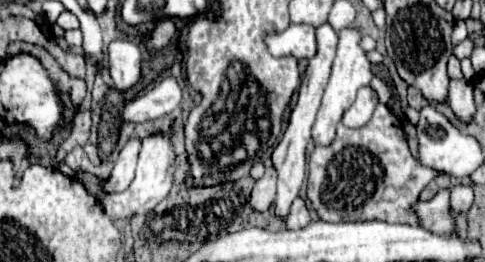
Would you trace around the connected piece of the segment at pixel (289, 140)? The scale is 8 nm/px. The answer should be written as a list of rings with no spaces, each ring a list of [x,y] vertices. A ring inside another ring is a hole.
[[[322,23],[320,27],[316,27],[316,43],[318,43],[318,51],[308,61],[308,67],[306,67],[306,73],[304,73],[304,79],[302,79],[302,87],[300,87],[300,93],[298,93],[298,103],[292,109],[292,115],[290,115],[290,123],[288,123],[280,143],[272,151],[272,165],[278,171],[278,195],[276,195],[276,201],[274,201],[278,217],[288,215],[288,209],[290,209],[292,201],[298,197],[298,191],[300,191],[304,175],[306,175],[306,147],[308,147],[308,141],[310,141],[310,129],[314,125],[324,87],[328,83],[330,67],[332,67],[332,61],[334,61],[336,45],[338,45],[338,33],[330,27],[330,23]]]

